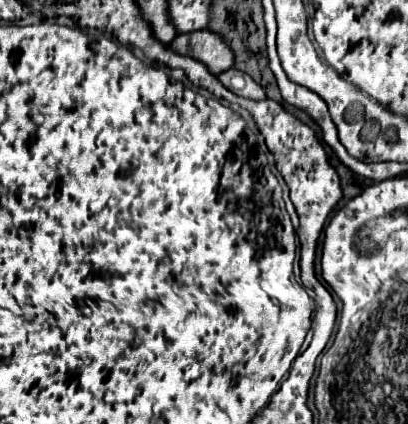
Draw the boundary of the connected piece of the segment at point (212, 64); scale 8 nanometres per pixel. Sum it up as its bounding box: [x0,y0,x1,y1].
[169,29,235,75]

